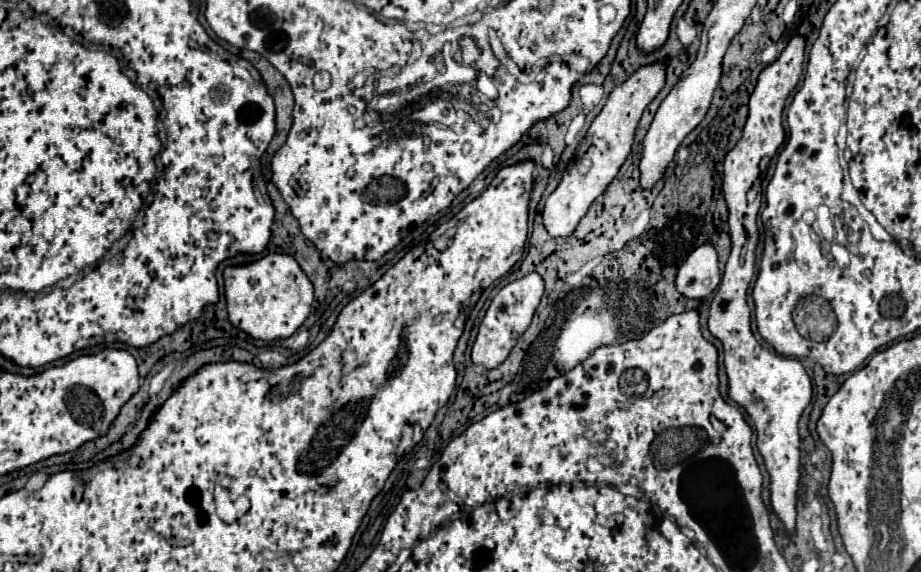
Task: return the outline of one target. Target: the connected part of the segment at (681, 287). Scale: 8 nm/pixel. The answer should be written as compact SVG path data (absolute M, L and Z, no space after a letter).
M703 244L691 252L677 272L677 290L685 298L701 300L709 296L721 282L717 252L711 244Z

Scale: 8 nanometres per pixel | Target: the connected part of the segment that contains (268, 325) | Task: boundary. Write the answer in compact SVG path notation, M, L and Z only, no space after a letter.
M271 252L243 266L227 266L223 272L227 312L233 326L257 340L277 340L291 336L309 316L313 286L301 266L289 254Z

